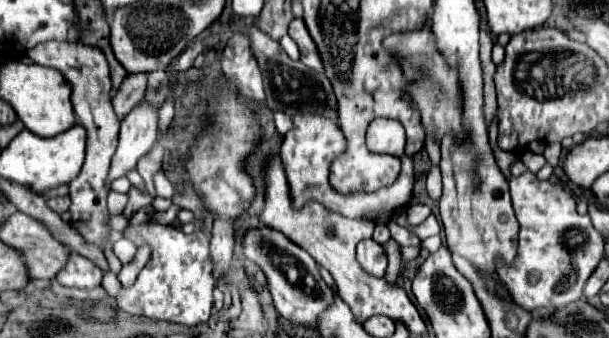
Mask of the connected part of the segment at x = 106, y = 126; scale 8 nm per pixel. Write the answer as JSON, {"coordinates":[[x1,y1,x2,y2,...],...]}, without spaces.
{"coordinates":[[49,40,47,44,37,44,27,52,27,56,35,64,43,64,55,70,61,70,63,76,71,84,71,102,77,114,77,122,87,130,87,154,85,154,85,164,79,172,79,176,69,184,69,196,71,196,71,224,75,230,81,232,81,236,87,242,101,244,105,236,109,234,109,226,105,224,109,218,107,210,107,188,105,188,105,178,111,166,111,158,117,148,117,134,119,134,119,118,113,112,111,106,111,78,109,78,109,66,99,48,81,44,77,40]]}

